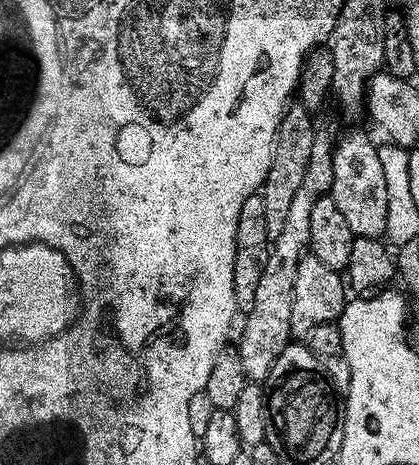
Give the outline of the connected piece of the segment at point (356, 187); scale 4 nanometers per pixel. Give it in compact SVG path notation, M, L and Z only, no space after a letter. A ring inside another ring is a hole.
M351 132L343 141L333 148L333 182L329 193L333 202L337 202L337 210L345 217L349 230L355 237L380 239L386 230L386 207L388 195L384 171L378 157L376 142L370 140L363 132Z

